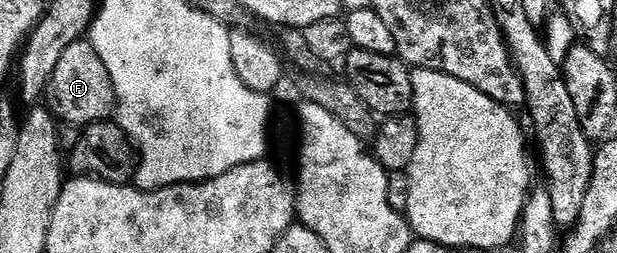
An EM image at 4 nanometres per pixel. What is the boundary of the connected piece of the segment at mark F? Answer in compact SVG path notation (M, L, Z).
M88 39L76 40L67 50L63 50L55 72L45 87L44 107L53 113L63 124L88 126L100 120L109 120L117 107L115 86L111 82L111 74L107 74L107 66L103 66L103 58L95 54L95 46Z

